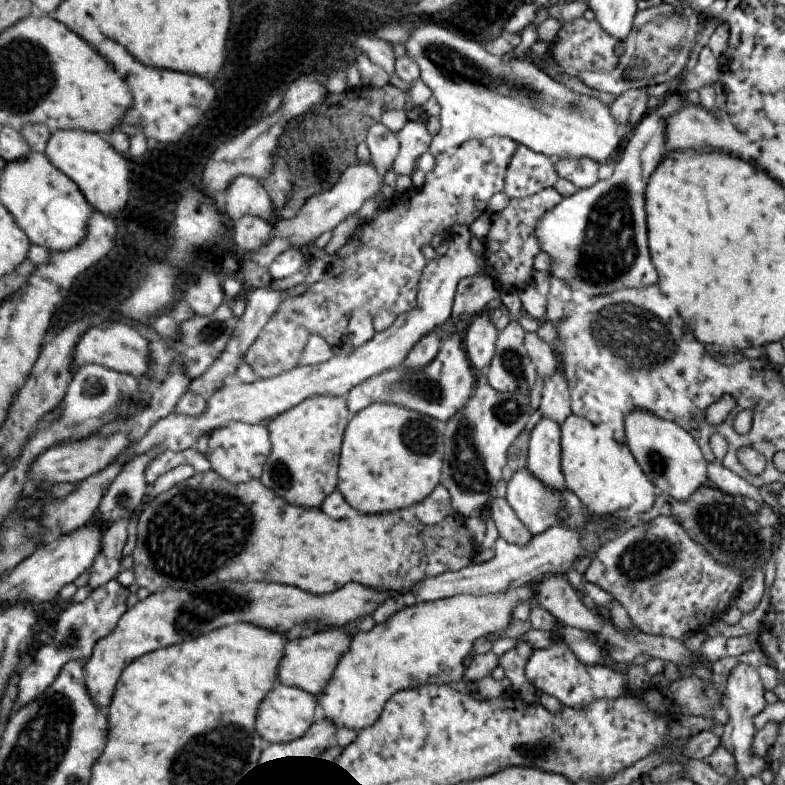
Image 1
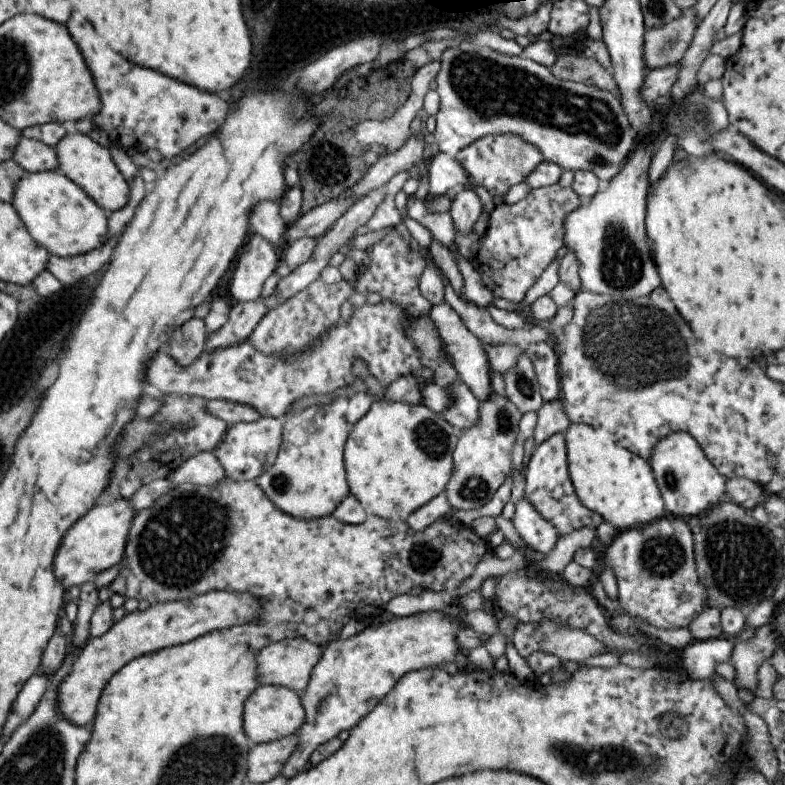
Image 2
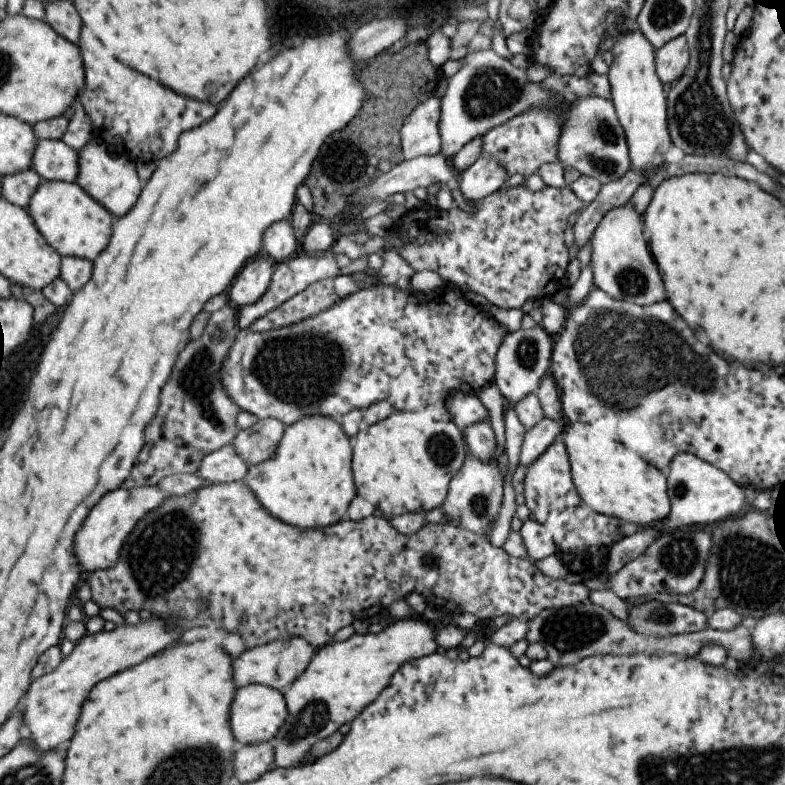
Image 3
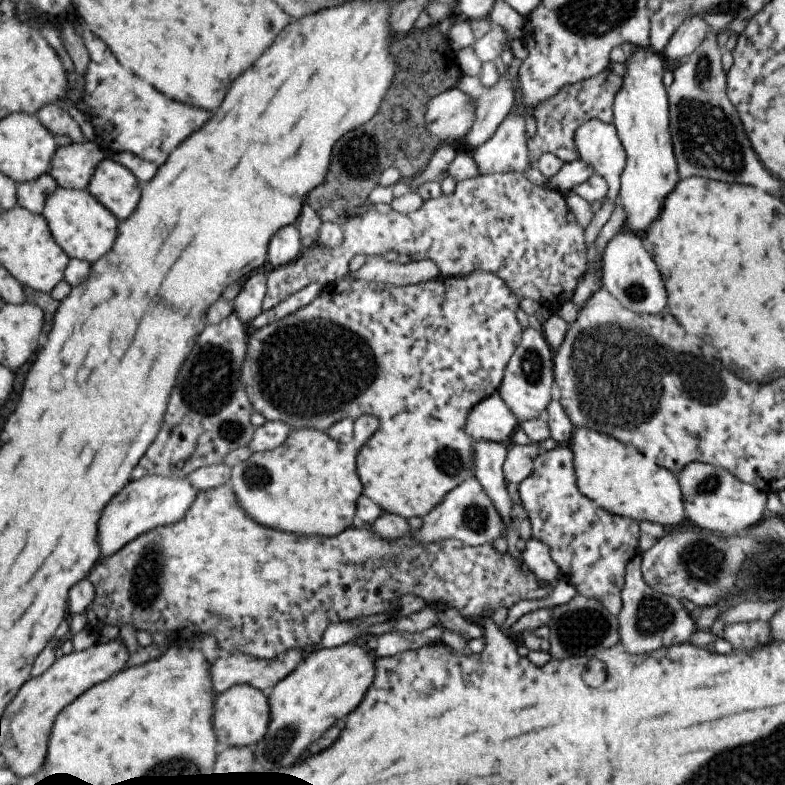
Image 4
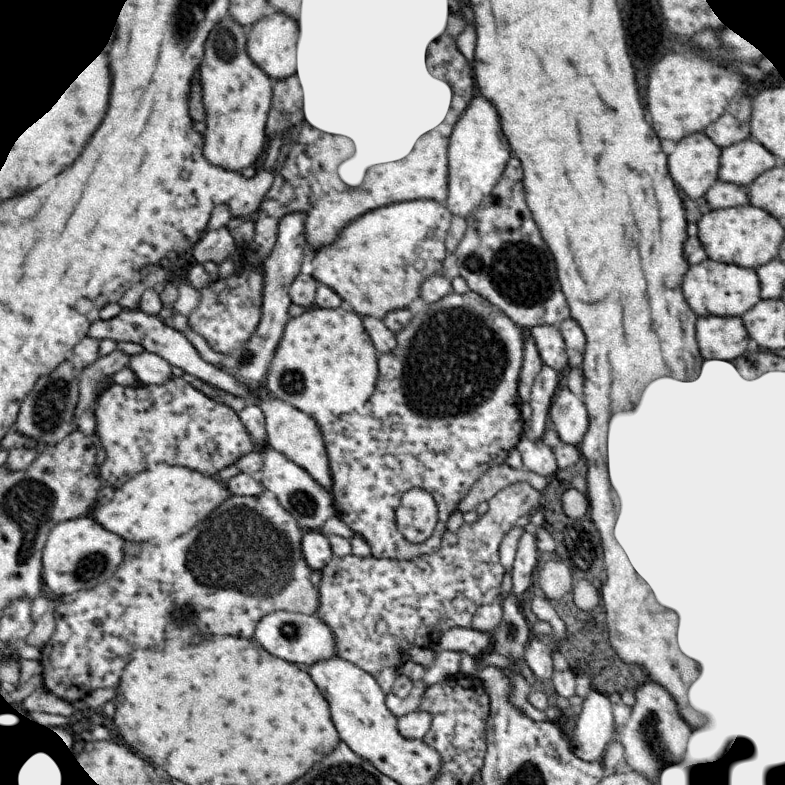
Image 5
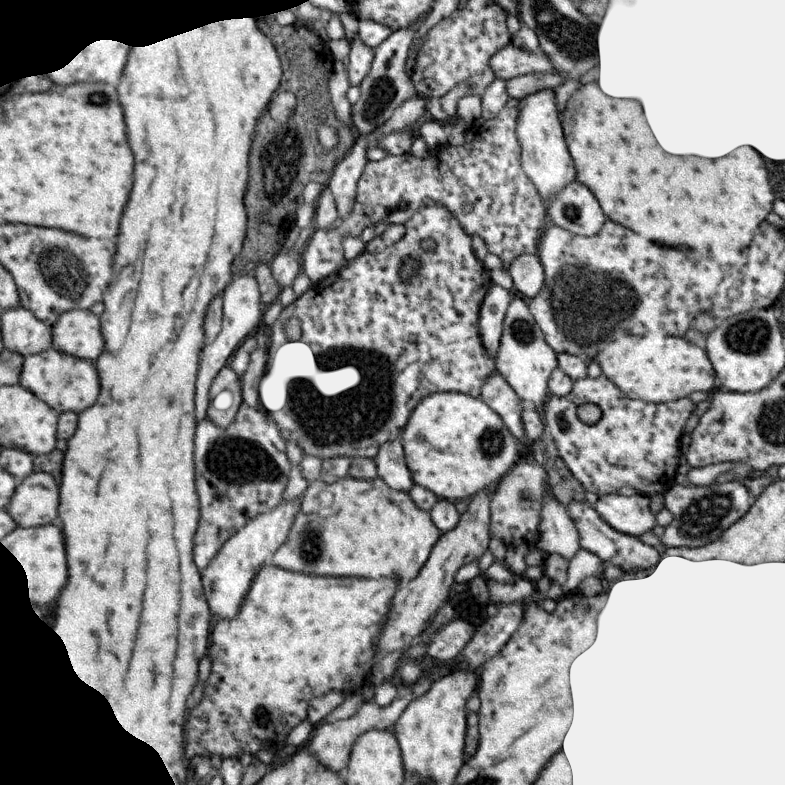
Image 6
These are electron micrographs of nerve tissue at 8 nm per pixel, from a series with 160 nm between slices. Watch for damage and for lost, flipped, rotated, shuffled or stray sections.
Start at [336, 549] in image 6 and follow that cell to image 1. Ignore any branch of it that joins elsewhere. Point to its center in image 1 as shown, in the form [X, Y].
[304, 443]

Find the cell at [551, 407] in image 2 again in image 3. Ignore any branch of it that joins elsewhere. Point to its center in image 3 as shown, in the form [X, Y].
[545, 433]

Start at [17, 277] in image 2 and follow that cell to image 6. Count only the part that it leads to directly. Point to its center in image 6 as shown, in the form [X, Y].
[17, 420]

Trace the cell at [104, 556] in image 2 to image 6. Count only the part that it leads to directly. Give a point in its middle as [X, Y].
[226, 581]

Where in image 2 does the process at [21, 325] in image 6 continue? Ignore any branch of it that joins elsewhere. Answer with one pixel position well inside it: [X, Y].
[33, 156]

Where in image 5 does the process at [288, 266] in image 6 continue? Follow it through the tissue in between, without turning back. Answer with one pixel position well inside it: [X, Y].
[537, 457]

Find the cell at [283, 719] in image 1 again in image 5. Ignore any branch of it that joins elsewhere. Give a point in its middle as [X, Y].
[275, 43]

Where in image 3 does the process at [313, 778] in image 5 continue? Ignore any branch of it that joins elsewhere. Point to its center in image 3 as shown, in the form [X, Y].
[700, 122]

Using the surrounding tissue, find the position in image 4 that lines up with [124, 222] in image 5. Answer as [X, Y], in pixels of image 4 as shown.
[456, 704]

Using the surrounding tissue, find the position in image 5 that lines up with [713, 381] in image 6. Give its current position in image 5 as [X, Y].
[95, 513]

